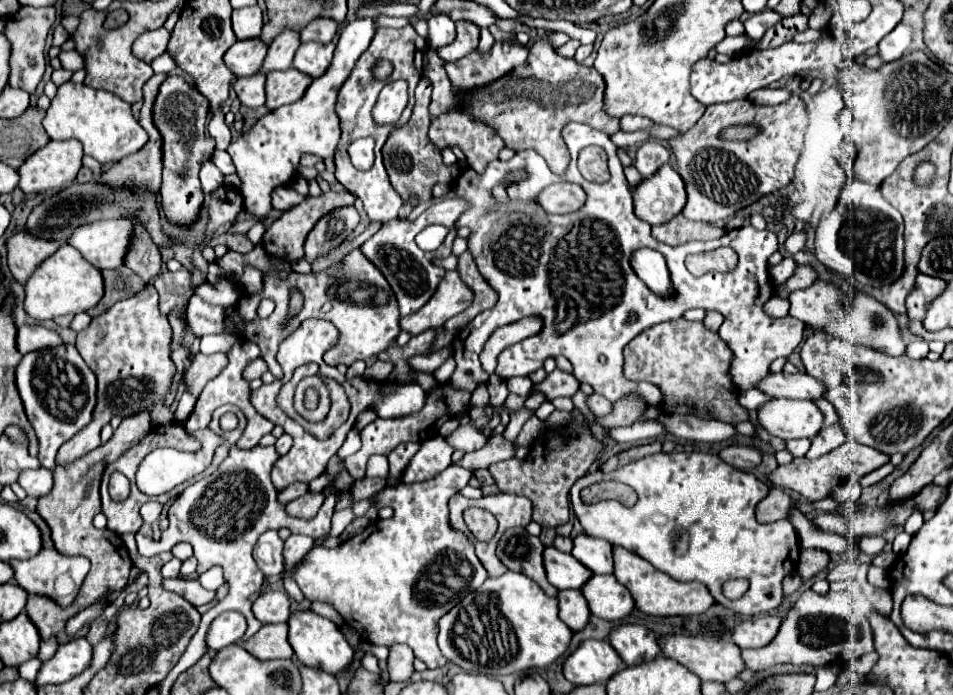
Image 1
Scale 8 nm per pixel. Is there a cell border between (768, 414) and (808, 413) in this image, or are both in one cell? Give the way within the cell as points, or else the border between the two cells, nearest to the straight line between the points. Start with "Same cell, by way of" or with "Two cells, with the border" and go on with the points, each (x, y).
Same cell, by way of (788, 410)

